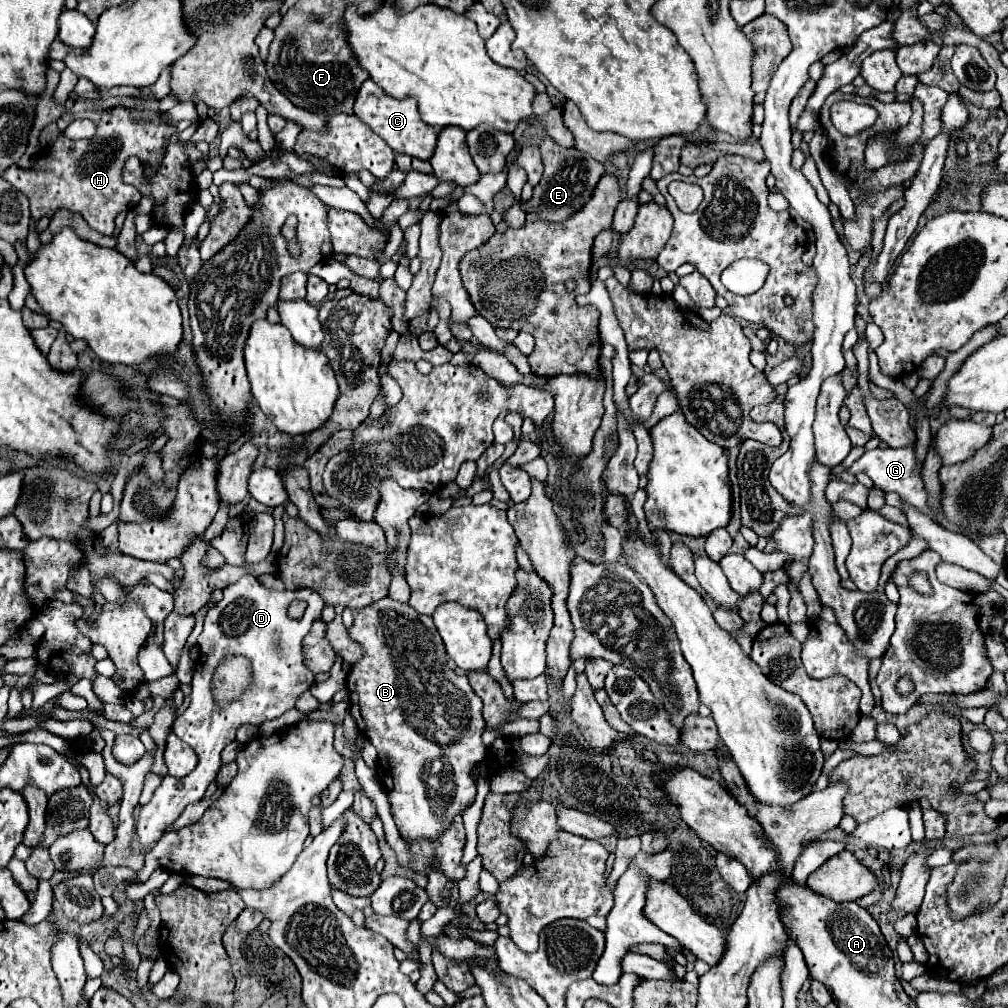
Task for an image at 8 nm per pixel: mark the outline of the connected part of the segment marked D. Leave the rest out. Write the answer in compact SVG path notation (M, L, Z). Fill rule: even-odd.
M242 576L236 584L226 586L224 598L208 610L204 620L204 630L198 636L200 658L194 666L192 694L190 694L192 700L186 712L178 716L172 728L172 732L180 740L184 740L194 748L198 756L198 766L194 768L194 772L190 772L184 778L166 776L162 784L156 788L152 800L146 806L142 806L136 830L144 852L148 852L154 846L154 842L162 836L164 828L172 824L190 802L202 800L208 784L214 782L216 772L222 764L220 752L224 750L224 746L234 742L236 730L242 724L260 726L266 720L282 716L286 710L294 708L296 698L314 684L314 674L308 670L302 652L302 638L308 634L310 614L304 614L302 620L290 620L286 616L286 608L290 606L292 600L296 600L296 596L306 596L304 600L308 602L310 610L310 592L314 590L300 588L290 592L278 592L262 586L260 580L254 576ZM232 654L242 654L250 658L254 684L246 690L244 696L232 701L226 708L216 708L210 692L210 680L218 662Z

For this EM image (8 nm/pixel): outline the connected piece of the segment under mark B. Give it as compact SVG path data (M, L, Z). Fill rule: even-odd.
M382 598L376 604L370 604L366 608L360 608L358 612L354 612L354 626L348 630L352 640L360 642L364 646L364 658L356 664L352 664L348 676L346 676L346 688L348 688L348 698L350 698L350 712L358 722L358 730L368 738L368 742L378 750L378 778L380 782L386 786L388 792L388 800L392 804L392 816L394 822L402 834L404 840L436 840L448 826L450 820L454 820L454 816L464 814L466 808L470 808L470 804L476 798L476 780L472 774L474 764L478 764L480 760L486 758L486 746L480 746L480 736L486 730L486 722L482 720L482 700L480 696L474 696L474 690L470 688L468 676L458 676L454 670L448 668L448 654L444 650L442 638L436 632L436 626L432 622L430 616L422 616L418 612L414 612L414 608L410 608L410 604L402 604L396 602L392 598ZM434 760L442 760L444 762L444 778L426 778L426 768L434 762Z

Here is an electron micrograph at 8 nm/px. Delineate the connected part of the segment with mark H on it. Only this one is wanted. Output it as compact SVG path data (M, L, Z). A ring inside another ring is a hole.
M146 98L144 102L146 112L116 106L110 110L86 110L78 114L64 114L58 120L60 136L58 140L48 148L48 152L28 170L22 170L18 166L10 166L2 178L14 184L14 188L22 190L30 200L32 218L42 218L46 212L54 212L58 208L68 208L74 212L80 212L82 218L100 234L112 234L114 232L114 218L120 212L132 210L138 206L142 194L138 188L128 186L122 182L120 172L122 164L128 156L138 156L142 162L146 162L146 176L152 178L158 170L158 164L162 162L162 156L166 156L166 146L176 132L174 126L166 126L158 122L158 102L152 98ZM76 118L88 118L98 124L98 134L92 140L68 140L62 130Z

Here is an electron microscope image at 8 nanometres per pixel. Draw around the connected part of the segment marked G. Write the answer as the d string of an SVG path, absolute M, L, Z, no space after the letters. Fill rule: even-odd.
M876 448L876 450L868 450L862 454L860 460L856 460L850 468L846 468L848 474L856 476L860 472L868 472L868 476L872 478L874 486L878 486L884 492L898 492L902 500L906 500L908 504L916 506L918 510L926 512L928 516L934 516L934 512L926 506L926 490L922 484L920 474L916 472L916 456L914 456L914 448Z

